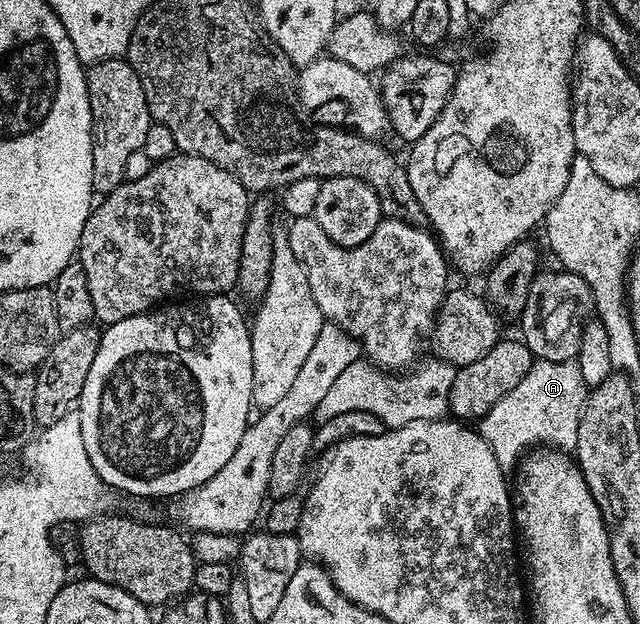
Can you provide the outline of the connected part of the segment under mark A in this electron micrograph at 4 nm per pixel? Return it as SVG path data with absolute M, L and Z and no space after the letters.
M536 360L529 367L525 379L521 379L521 383L517 383L517 387L513 387L513 391L502 397L478 422L477 431L493 447L497 463L505 471L511 471L515 464L516 468L529 447L574 450L577 443L577 427L581 423L588 392L587 383L574 360Z

